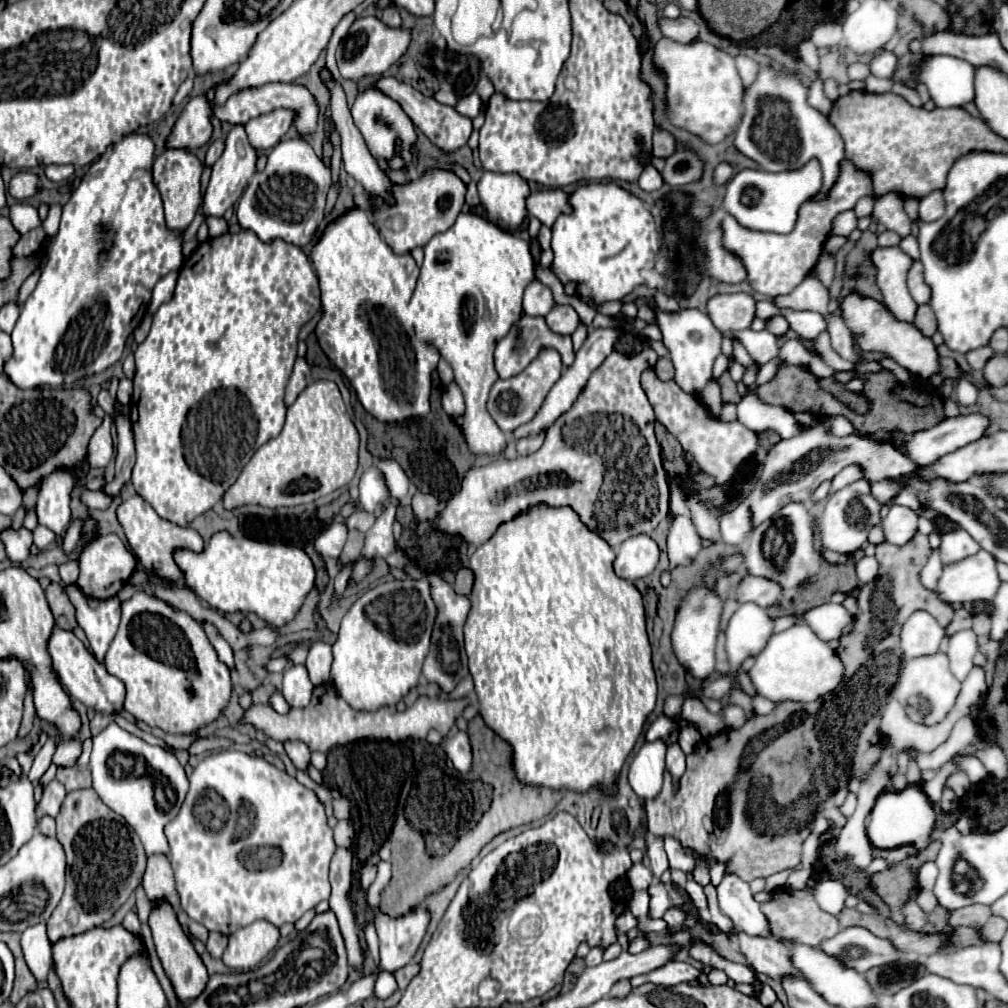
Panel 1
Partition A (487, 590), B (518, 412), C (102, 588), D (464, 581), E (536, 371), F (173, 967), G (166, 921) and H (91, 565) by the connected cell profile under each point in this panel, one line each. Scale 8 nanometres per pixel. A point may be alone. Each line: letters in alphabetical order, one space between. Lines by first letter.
A
B E
C H
D
F G

